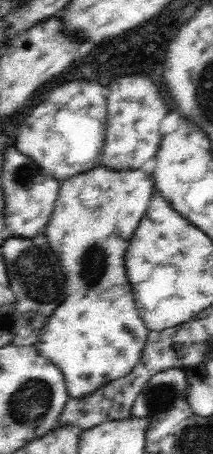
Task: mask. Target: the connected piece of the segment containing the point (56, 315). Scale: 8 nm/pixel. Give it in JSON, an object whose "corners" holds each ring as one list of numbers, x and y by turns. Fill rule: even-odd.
{"corners":[[99,165,79,172,61,182,60,191,53,214,50,216,44,234,48,236,49,244,57,252,60,264,66,276,66,297,63,303,52,312,43,334,34,345,41,356,49,359,65,374,68,394,83,396,87,392,97,390,99,386,125,377,130,374,139,362,148,343,150,330,141,318,134,299,134,291,128,284,125,259,129,242,133,238,135,228,145,216,152,196,157,193,156,180,152,174,147,174,139,168,109,168]]}

